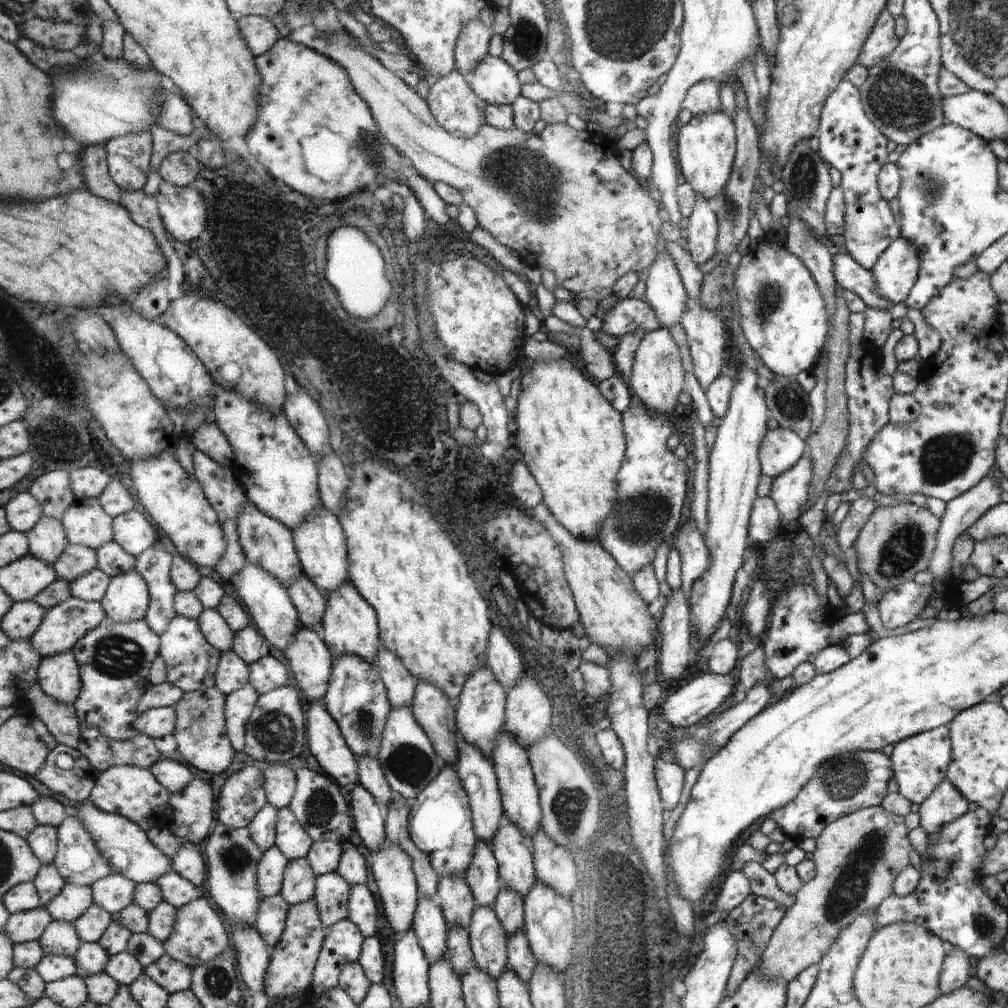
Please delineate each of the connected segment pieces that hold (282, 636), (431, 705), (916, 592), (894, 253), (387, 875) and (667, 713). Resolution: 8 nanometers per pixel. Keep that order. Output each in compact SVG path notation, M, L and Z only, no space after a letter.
M246 559L244 567L231 580L231 584L240 599L244 600L246 607L252 612L252 618L258 626L257 630L264 636L266 646L276 646L285 652L295 636L297 628L300 628L300 622L298 622L298 612L295 610L294 602L279 578L268 573L260 565L254 565Z
M418 680L410 708L443 761L455 764L459 756L458 724L447 694L430 681Z
M912 580L886 592L878 604L884 627L895 629L914 621L926 608L934 590L934 583L920 585Z
M904 238L897 239L871 271L884 298L892 304L904 303L919 274L915 249Z
M387 839L383 847L371 852L372 874L376 879L384 911L390 927L397 936L412 929L414 914L418 905L418 880L416 880L411 856L398 844Z
M698 671L692 682L666 698L659 712L672 726L687 728L697 725L702 720L706 721L718 706L735 693L737 687L734 684L730 675Z

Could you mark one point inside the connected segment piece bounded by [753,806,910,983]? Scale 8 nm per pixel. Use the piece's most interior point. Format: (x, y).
(857, 859)

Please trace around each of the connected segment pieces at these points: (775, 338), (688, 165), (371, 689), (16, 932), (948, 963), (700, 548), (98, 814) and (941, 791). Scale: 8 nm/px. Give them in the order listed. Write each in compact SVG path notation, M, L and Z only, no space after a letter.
M752 241L750 251L742 257L740 267L735 272L733 291L740 301L743 333L764 364L778 377L788 379L795 379L801 372L811 373L822 358L830 322L827 320L826 301L807 266L784 245Z
M722 108L714 113L693 116L686 126L680 124L677 127L674 145L678 148L678 162L682 175L686 182L690 183L696 196L701 195L712 201L720 195L731 179L738 148L734 120L723 112Z
M342 653L334 657L331 681L324 702L326 702L327 712L337 722L356 761L364 753L378 758L383 731L392 707L387 688L374 664L351 653Z
M46 906L35 910L15 913L7 927L7 934L16 943L41 941L48 926L53 922Z
M958 948L946 956L939 977L939 992L948 995L963 988L970 976L968 968L973 963L971 958Z
M690 520L679 533L679 538L674 541L674 546L679 551L682 560L681 592L685 595L686 605L690 609L692 607L691 597L694 582L709 572L711 555L705 540L697 530L697 526Z
M92 801L78 804L75 808L87 828L93 833L103 853L111 861L115 872L123 873L140 885L156 883L173 870L174 860L171 856L152 842L148 832L144 831L135 821L101 810Z
M945 779L916 810L920 814L920 826L932 835L944 824L951 824L957 817L965 815L968 800L949 779Z

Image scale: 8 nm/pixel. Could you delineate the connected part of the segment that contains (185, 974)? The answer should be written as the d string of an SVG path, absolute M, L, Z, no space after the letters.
M168 952L159 962L152 964L146 972L172 994L193 989L194 968L183 961L176 960Z

